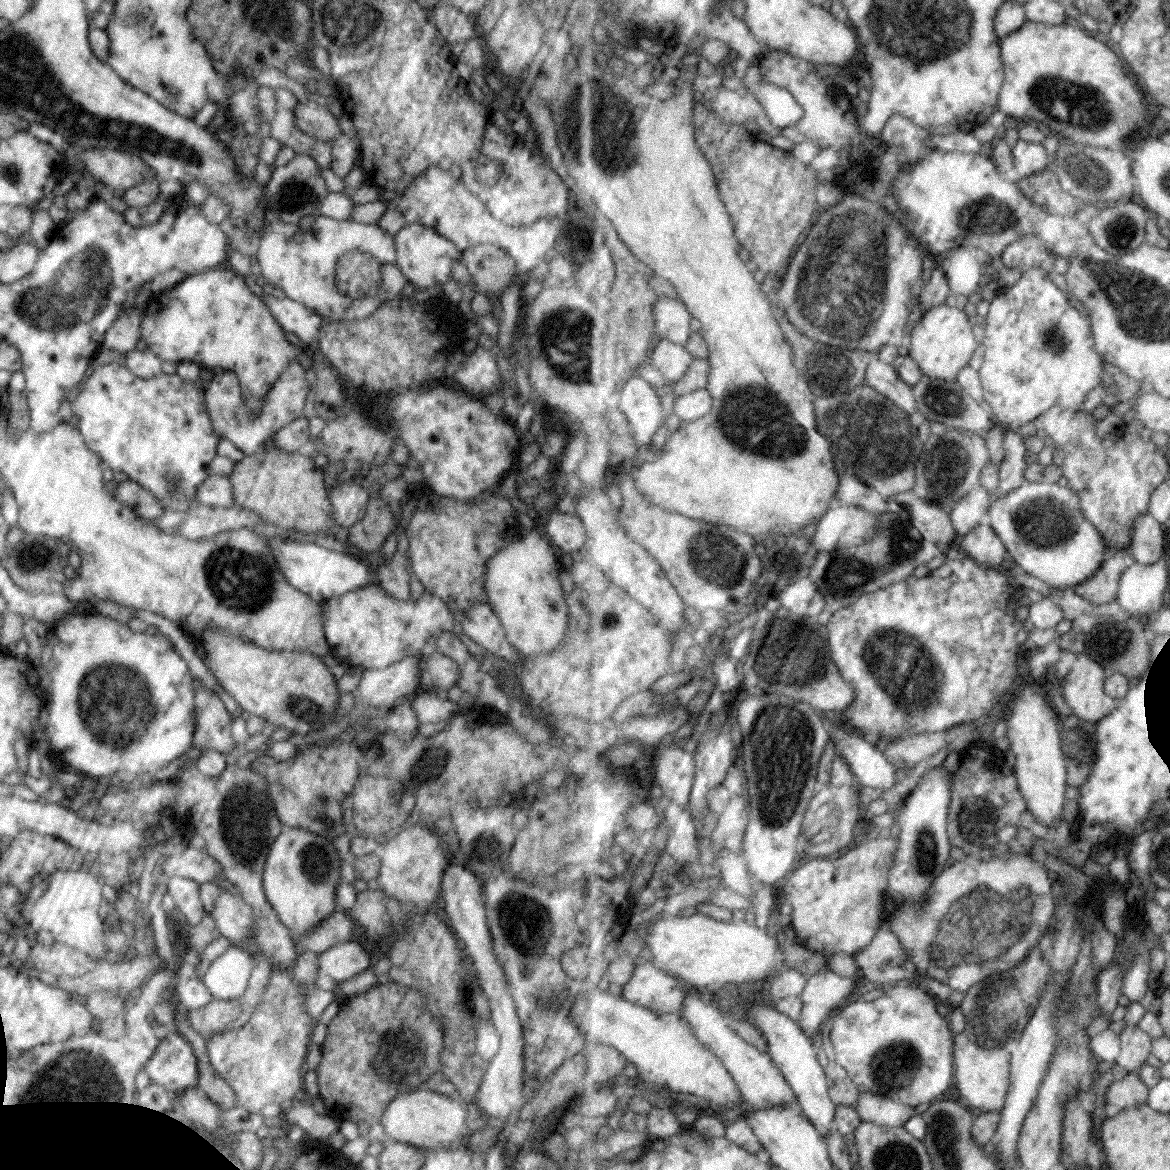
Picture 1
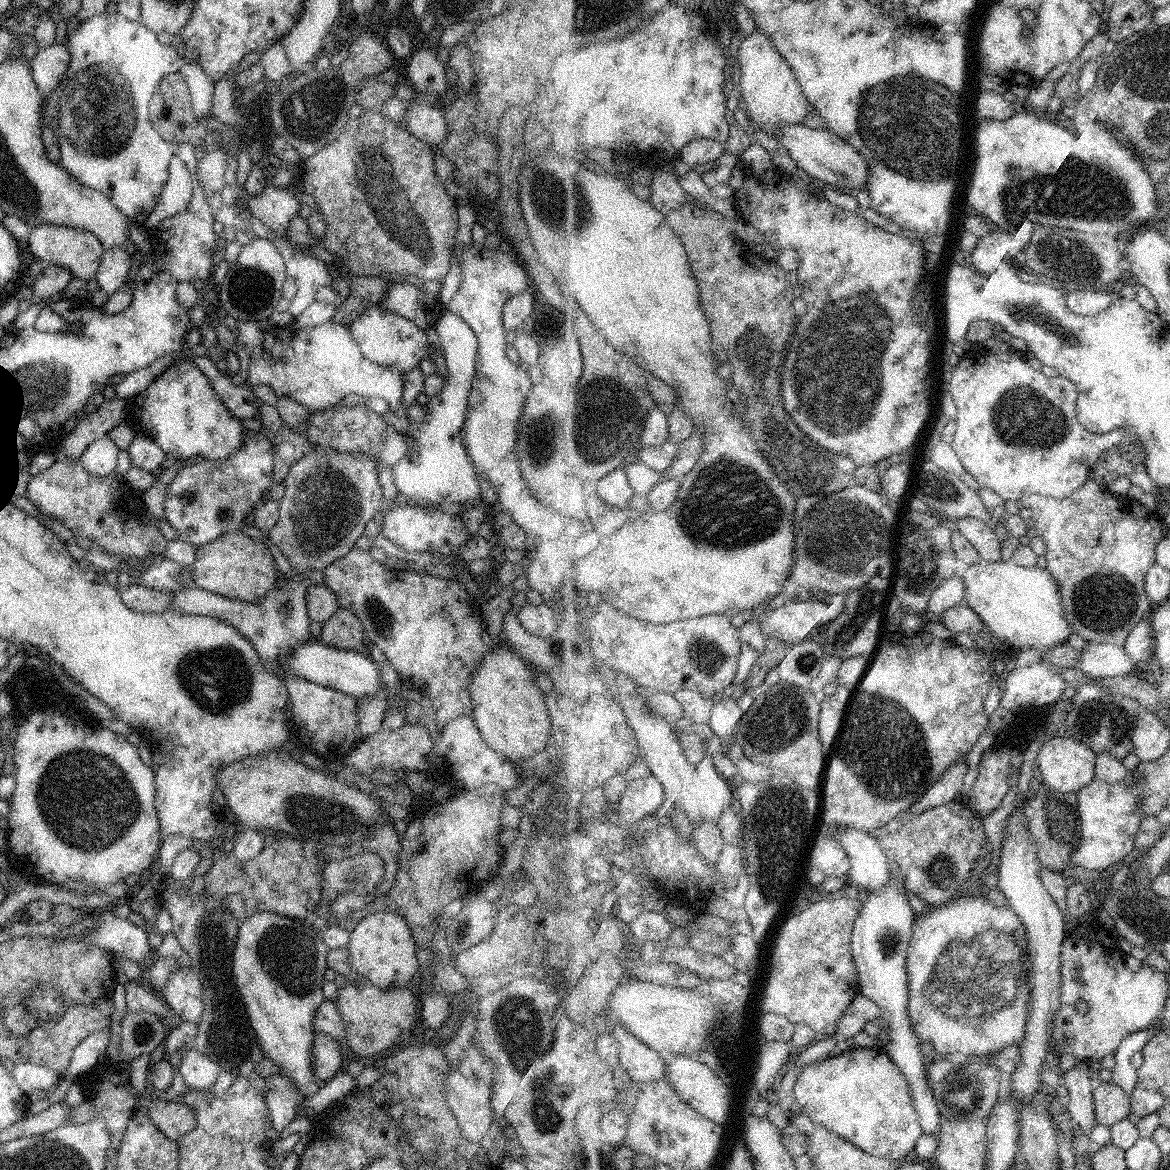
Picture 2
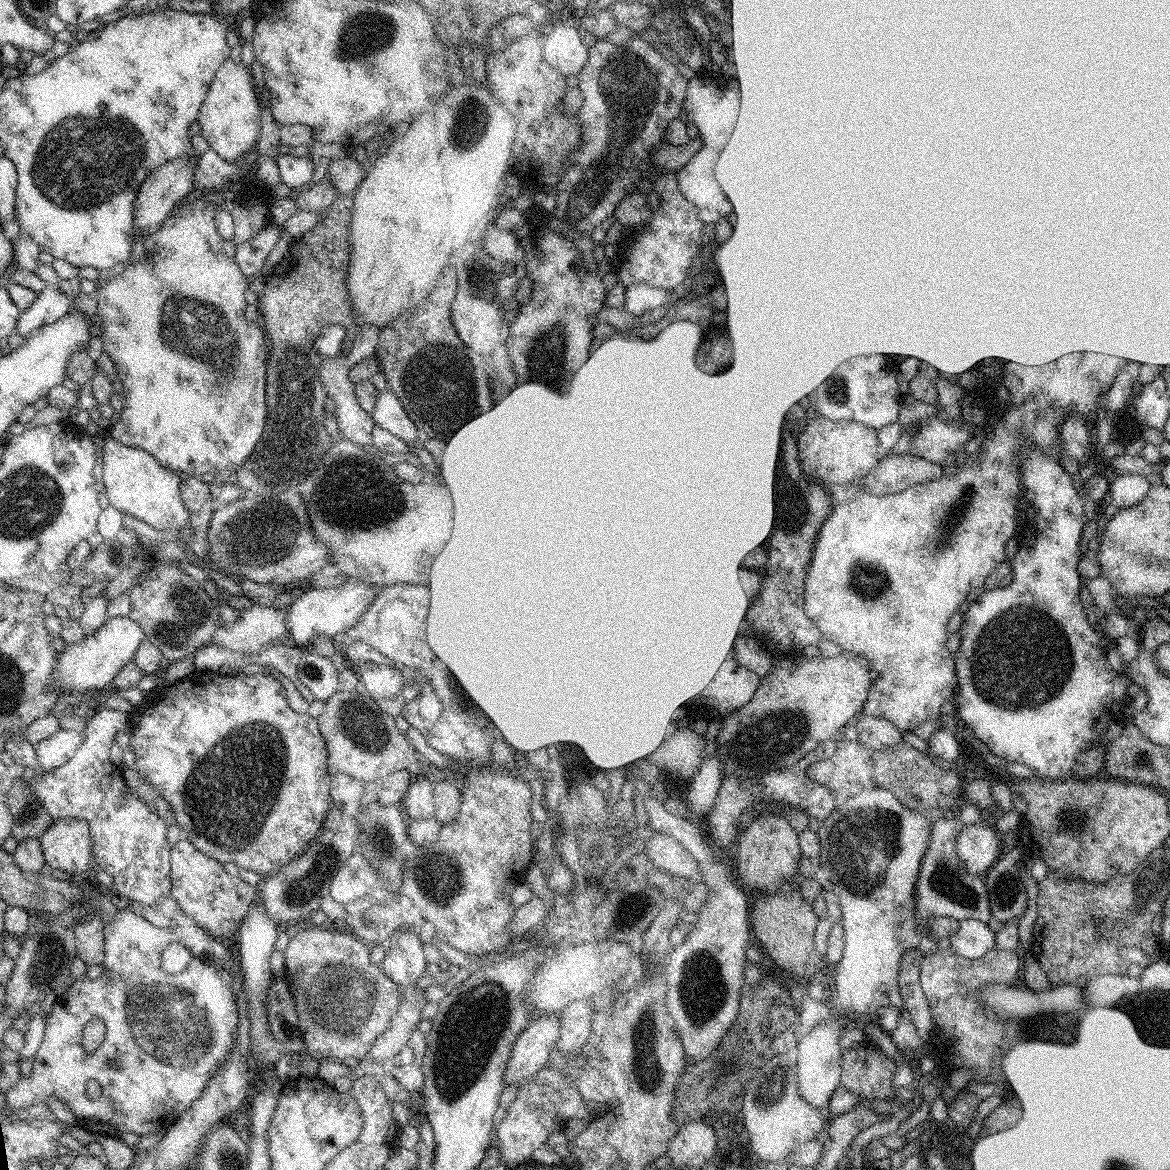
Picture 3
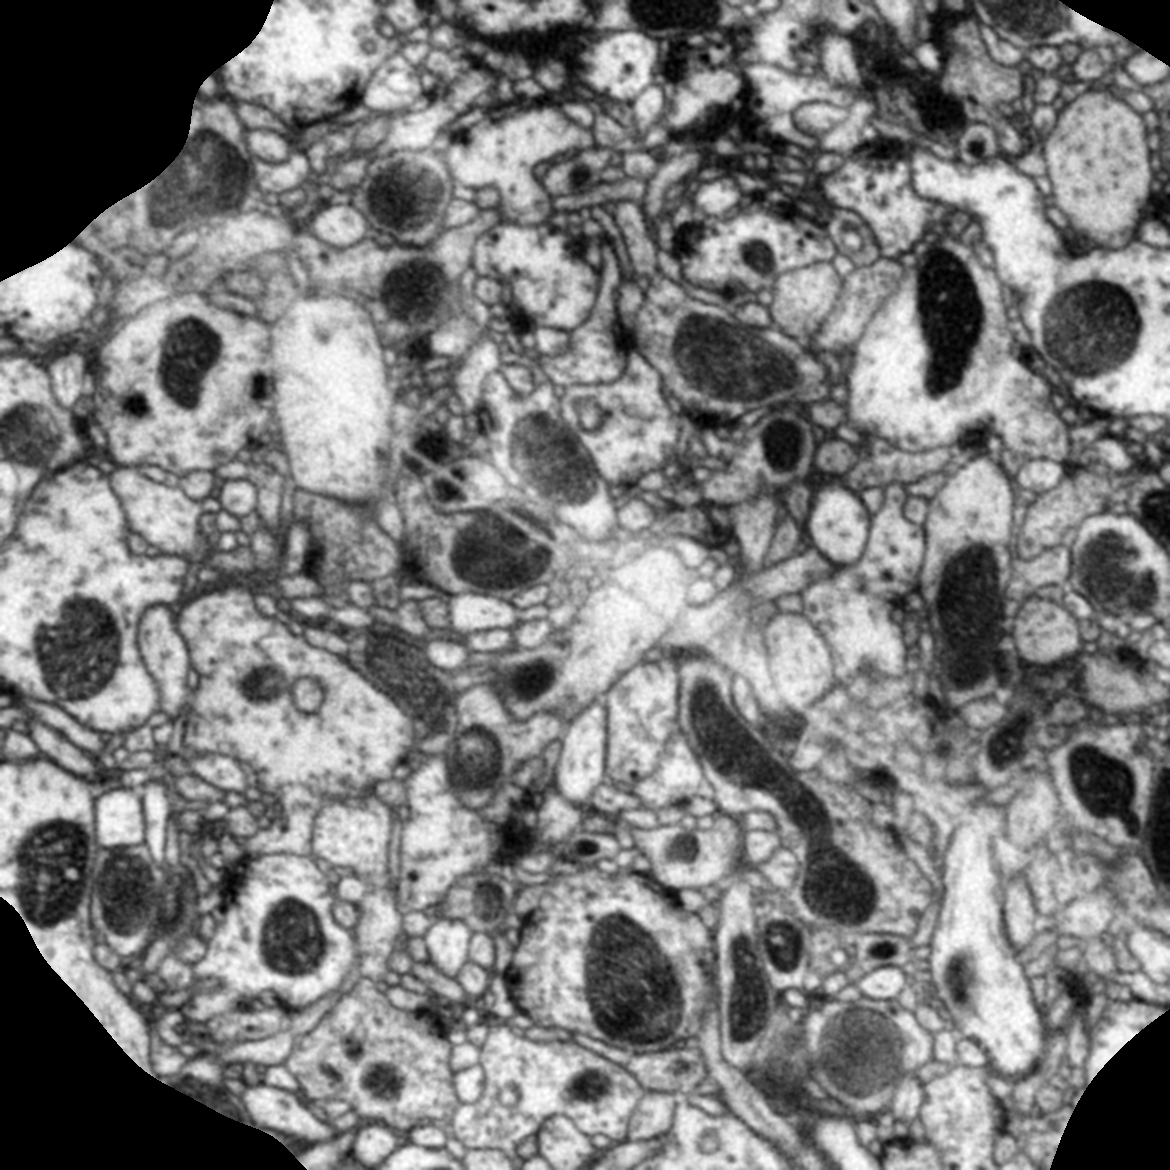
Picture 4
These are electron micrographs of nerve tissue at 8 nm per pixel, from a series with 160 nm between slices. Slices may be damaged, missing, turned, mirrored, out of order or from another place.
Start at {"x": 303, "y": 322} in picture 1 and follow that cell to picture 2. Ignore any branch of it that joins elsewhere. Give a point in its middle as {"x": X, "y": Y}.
{"x": 240, "y": 400}

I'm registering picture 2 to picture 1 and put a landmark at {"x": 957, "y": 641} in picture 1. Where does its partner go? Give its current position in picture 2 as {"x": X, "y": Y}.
{"x": 927, "y": 703}

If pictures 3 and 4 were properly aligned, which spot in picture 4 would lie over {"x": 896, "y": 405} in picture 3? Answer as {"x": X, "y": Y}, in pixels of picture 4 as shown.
{"x": 819, "y": 239}

